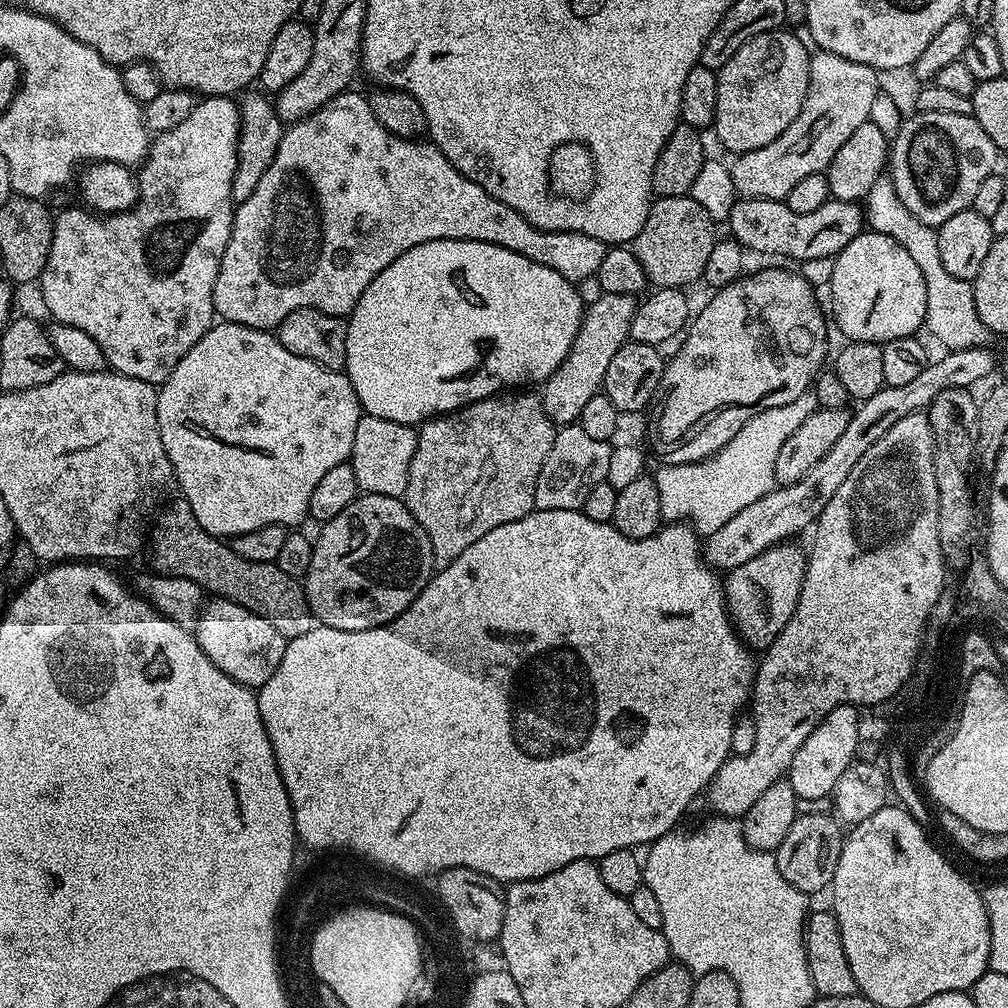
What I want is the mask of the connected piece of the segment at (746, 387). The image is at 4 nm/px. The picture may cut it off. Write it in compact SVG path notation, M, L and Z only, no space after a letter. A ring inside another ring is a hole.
M764 268L761 272L751 272L741 276L739 280L730 282L730 286L715 289L711 293L708 305L697 316L695 313L691 317L687 327L686 342L678 350L678 354L674 354L672 359L665 363L660 388L656 392L654 407L651 409L653 412L652 414L650 412L650 444L652 442L652 448L661 456L659 458L661 461L670 464L693 464L708 459L714 453L720 452L722 446L726 446L726 442L730 442L730 438L734 438L734 434L738 434L738 430L742 430L742 426L746 426L746 422L754 418L754 414L770 410L774 406L786 406L786 402L794 402L798 394L809 391L825 367L824 355L828 352L828 324L824 321L824 312L820 309L819 302L816 301L817 289L813 288L810 282L806 282L806 278L800 275L799 271L793 269L791 272L788 268Z

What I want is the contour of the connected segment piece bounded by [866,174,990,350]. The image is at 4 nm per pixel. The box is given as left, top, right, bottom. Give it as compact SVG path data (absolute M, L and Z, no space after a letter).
M885 174L870 186L870 194L866 198L866 224L873 232L884 232L894 242L898 242L918 262L918 270L922 270L922 278L926 278L926 314L924 328L945 349L979 348L987 345L990 339L988 327L978 318L978 310L974 306L974 294L969 281L954 278L942 266L942 258L938 255L938 234L933 225L922 222L902 206L902 198L898 198L898 190L894 190L891 175Z

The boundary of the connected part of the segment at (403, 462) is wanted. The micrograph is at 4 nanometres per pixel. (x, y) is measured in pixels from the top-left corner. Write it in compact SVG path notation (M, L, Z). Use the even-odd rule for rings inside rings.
M361 415L358 430L354 430L354 446L350 457L357 489L369 496L382 494L403 497L410 478L410 462L414 462L417 435L417 429L411 424Z

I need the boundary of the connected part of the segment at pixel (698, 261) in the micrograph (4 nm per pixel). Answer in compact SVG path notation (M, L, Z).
M692 195L661 196L653 199L652 205L648 207L646 222L642 222L642 230L638 230L630 247L638 262L642 262L642 270L653 289L684 290L687 284L703 277L710 250L714 250L718 239L716 229L717 225L710 214Z

